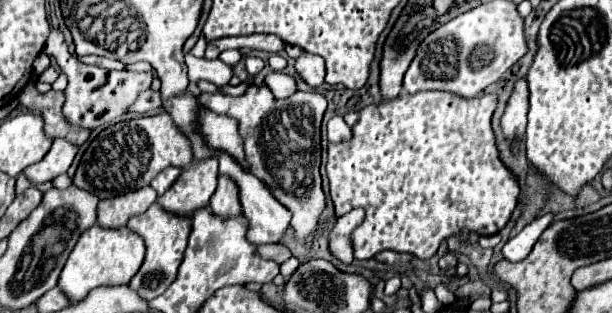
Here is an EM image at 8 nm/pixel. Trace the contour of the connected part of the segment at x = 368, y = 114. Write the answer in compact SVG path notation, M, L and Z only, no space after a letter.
M450 92L400 94L394 100L362 110L360 120L352 128L354 138L350 142L328 144L326 170L336 214L342 216L356 206L364 206L366 210L364 224L352 234L356 260L368 260L380 250L412 252L418 258L430 258L436 254L440 244L454 234L460 236L476 232L490 236L504 228L518 204L520 190L498 158L490 126L494 110L494 94L482 94L468 100Z

